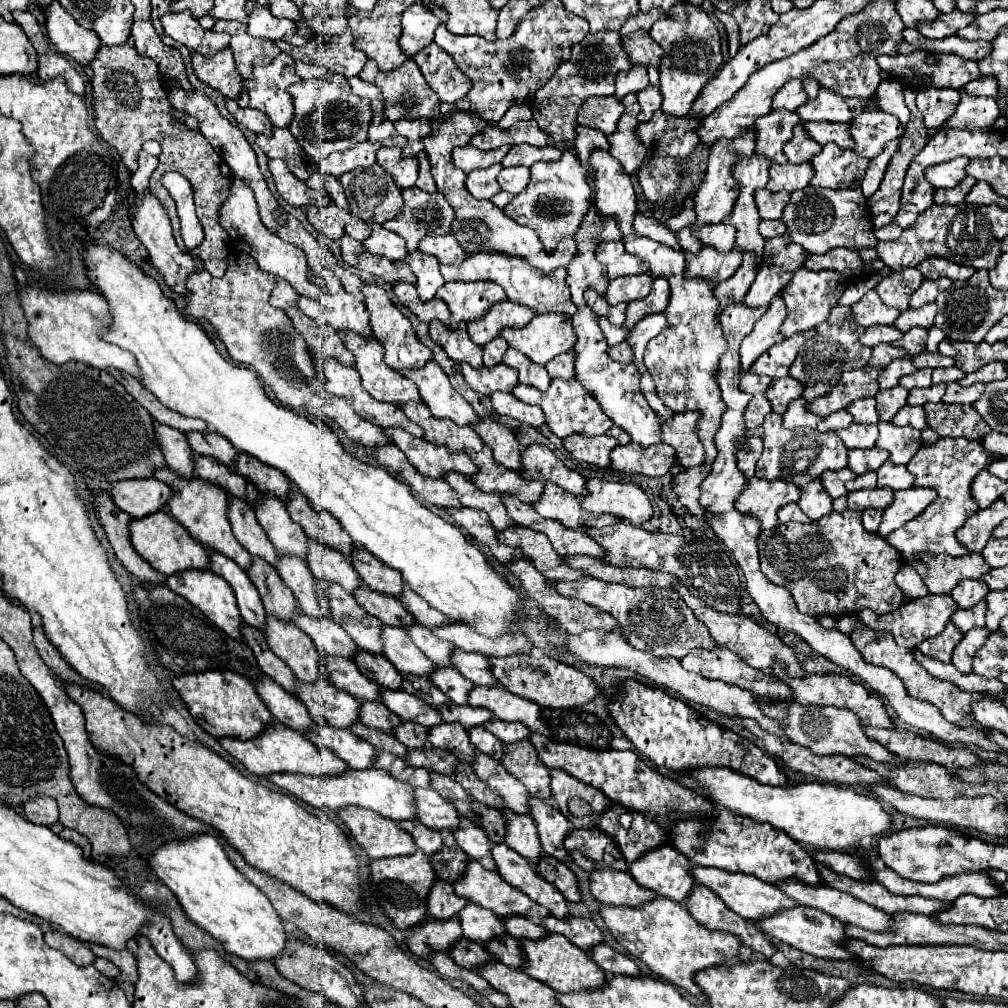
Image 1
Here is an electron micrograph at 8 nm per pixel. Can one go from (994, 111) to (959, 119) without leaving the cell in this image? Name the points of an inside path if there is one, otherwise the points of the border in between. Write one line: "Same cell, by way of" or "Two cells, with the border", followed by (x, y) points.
Same cell, by way of (990, 113)

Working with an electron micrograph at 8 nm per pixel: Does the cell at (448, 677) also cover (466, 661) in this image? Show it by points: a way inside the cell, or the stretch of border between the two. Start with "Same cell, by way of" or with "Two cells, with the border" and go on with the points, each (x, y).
Two cells, with the border (453, 665), (455, 665), (455, 667), (466, 678), (469, 678), (475, 685)

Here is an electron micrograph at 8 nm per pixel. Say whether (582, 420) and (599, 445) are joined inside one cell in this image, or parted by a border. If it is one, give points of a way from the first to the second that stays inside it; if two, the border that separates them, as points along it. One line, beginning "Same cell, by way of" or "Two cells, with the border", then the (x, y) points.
Two cells, with the border (563, 440), (564, 438), (571, 436), (572, 434), (583, 434), (584, 436), (589, 437), (607, 434)

